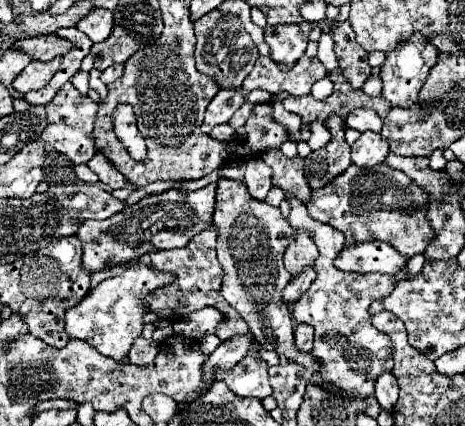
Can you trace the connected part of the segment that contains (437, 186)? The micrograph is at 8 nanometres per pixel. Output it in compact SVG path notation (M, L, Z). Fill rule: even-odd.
M390 153L386 157L386 165L392 167L392 169L400 169L404 171L416 185L422 185L422 187L428 187L432 191L432 195L436 197L442 197L446 195L446 187L444 185L444 179L438 177L438 173L434 173L428 165L428 159L424 157L400 157L400 155L394 155Z

